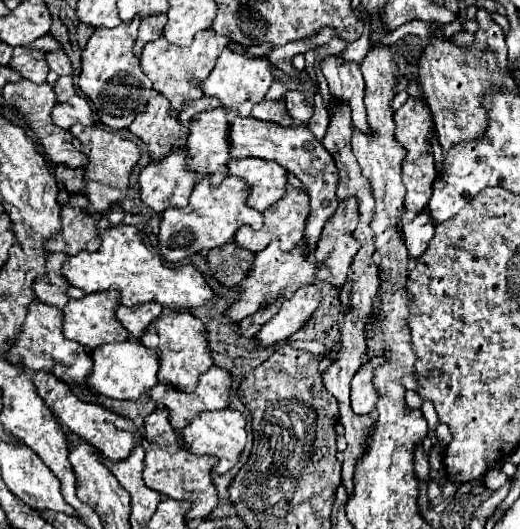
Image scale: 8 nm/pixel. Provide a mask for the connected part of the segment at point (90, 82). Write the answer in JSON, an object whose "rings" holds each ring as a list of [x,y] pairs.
{"rings":[[[134,17],[130,23],[120,23],[114,29],[98,27],[94,29],[86,49],[82,51],[82,73],[78,79],[78,87],[90,99],[90,107],[98,113],[100,121],[112,129],[128,127],[156,93],[152,89],[152,83],[144,79],[146,75],[140,71],[140,59],[134,53],[138,27],[140,17]]]}

